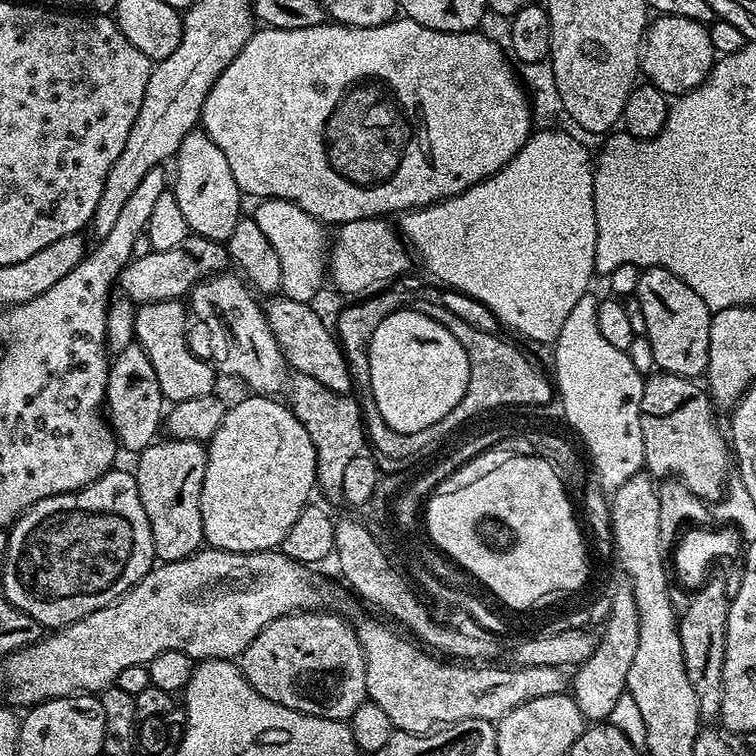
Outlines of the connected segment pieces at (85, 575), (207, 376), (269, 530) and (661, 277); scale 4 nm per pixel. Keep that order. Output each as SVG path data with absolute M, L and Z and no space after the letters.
M113 470L107 472L105 476L98 477L93 484L87 484L86 487L79 488L76 492L58 494L38 502L26 509L17 518L16 523L11 525L8 532L8 549L6 550L6 558L2 561L2 568L4 568L2 594L14 606L18 606L18 610L30 614L30 618L34 618L40 623L41 629L55 630L57 628L65 628L68 624L73 624L82 618L86 618L86 614L90 614L99 608L105 608L107 604L112 604L117 598L123 596L125 592L130 591L146 573L152 571L155 560L154 538L150 534L150 522L146 518L146 510L142 510L142 498L138 498L136 477L131 471L119 472L119 470Z
M159 300L139 305L134 322L135 343L146 350L146 356L154 366L154 374L158 374L158 386L162 386L162 394L168 402L213 395L215 388L212 387L216 384L216 376L218 377L217 369L207 359L199 360L188 349L190 312L182 305L180 300Z
M248 394L245 400L240 400L235 405L229 407L228 413L222 418L222 426L207 441L208 461L206 462L206 478L202 482L202 526L204 527L205 541L213 548L221 548L227 552L270 552L279 549L280 544L286 538L290 526L294 526L294 521L298 514L302 514L304 507L313 499L312 492L316 488L316 451L314 442L310 442L310 434L306 434L306 426L298 422L298 418L292 412L287 403L279 399L262 396L259 394Z
M661 267L643 269L634 294L638 298L638 306L642 306L646 320L644 336L653 350L655 367L675 376L703 377L708 370L713 309L708 308L706 302L686 286L686 282L682 282L678 274Z

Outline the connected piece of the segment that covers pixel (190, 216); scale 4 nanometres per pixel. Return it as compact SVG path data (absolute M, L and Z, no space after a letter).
M194 130L190 134L186 134L186 138L182 138L180 149L177 150L174 157L175 164L176 185L174 185L174 191L176 201L178 202L178 210L182 210L182 218L188 225L189 233L202 238L226 242L230 238L230 234L234 234L234 226L238 226L238 222L242 219L242 212L240 212L242 193L238 182L234 182L234 174L230 171L230 162L226 162L226 154L222 154L219 146L202 130Z

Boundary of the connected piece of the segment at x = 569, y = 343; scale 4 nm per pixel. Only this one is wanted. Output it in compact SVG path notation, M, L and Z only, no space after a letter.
M585 294L570 309L570 315L557 334L556 376L554 388L558 400L564 403L564 416L572 428L584 439L592 455L594 475L604 491L611 494L621 488L630 477L644 468L642 450L642 390L645 377L639 372L628 352L610 346L598 330L598 306L600 300Z

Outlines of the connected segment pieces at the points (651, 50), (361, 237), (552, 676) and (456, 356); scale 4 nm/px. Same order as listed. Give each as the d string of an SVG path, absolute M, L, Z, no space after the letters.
M657 15L644 33L644 47L640 54L643 75L647 83L662 90L669 98L683 96L702 84L717 59L718 53L710 42L707 27L697 20Z
M369 218L339 225L337 232L340 233L333 244L331 241L326 256L326 272L330 280L332 276L331 283L336 290L344 292L349 298L356 298L359 297L356 296L359 292L371 293L380 286L375 284L392 280L407 270L409 249L398 235L397 229L393 225L392 229L388 222L384 218Z
M364 620L361 624L357 623L355 629L356 637L366 658L368 699L373 700L378 706L382 706L383 712L390 718L393 729L423 734L433 731L437 726L457 724L463 720L495 722L501 720L506 714L510 714L510 710L514 710L534 698L558 696L565 691L565 669L554 666L492 668L496 666L469 666L464 662L449 662L447 659L425 650L419 643L413 642L407 635L397 631L391 623L388 624L383 624L380 620Z
M405 306L378 322L370 338L370 386L386 426L414 434L435 424L443 425L444 419L465 403L467 381L466 350L434 318Z

